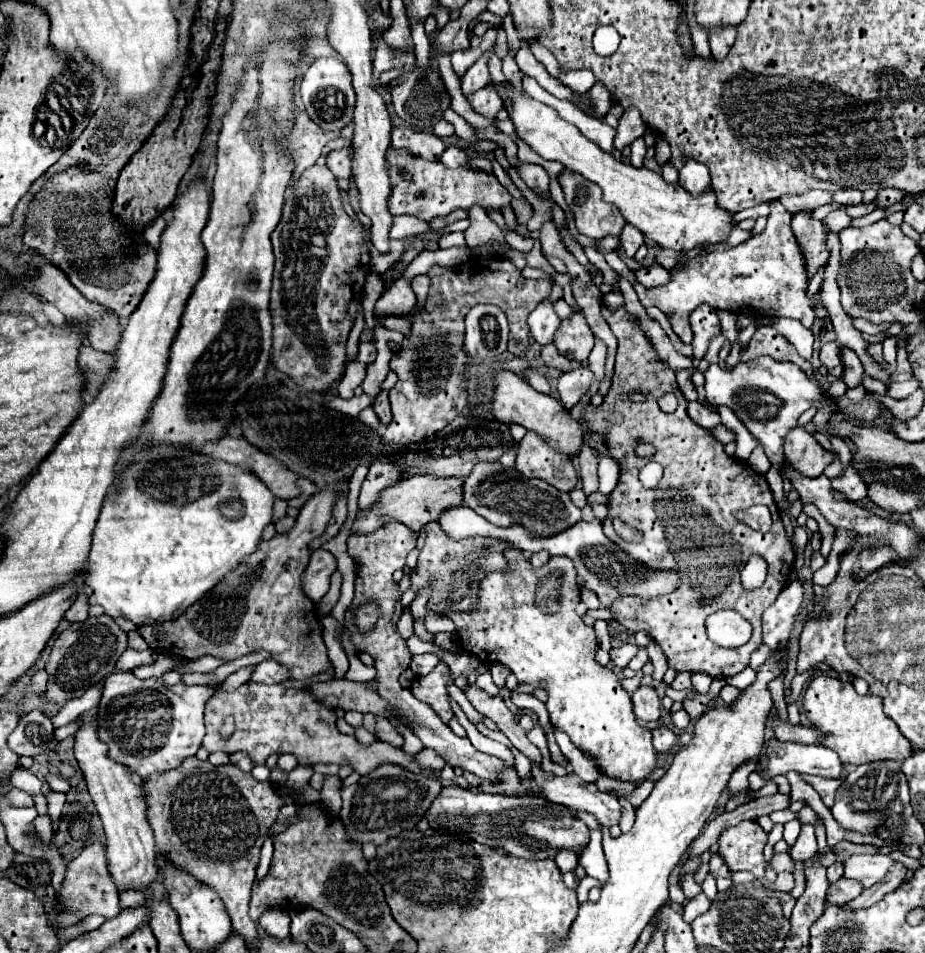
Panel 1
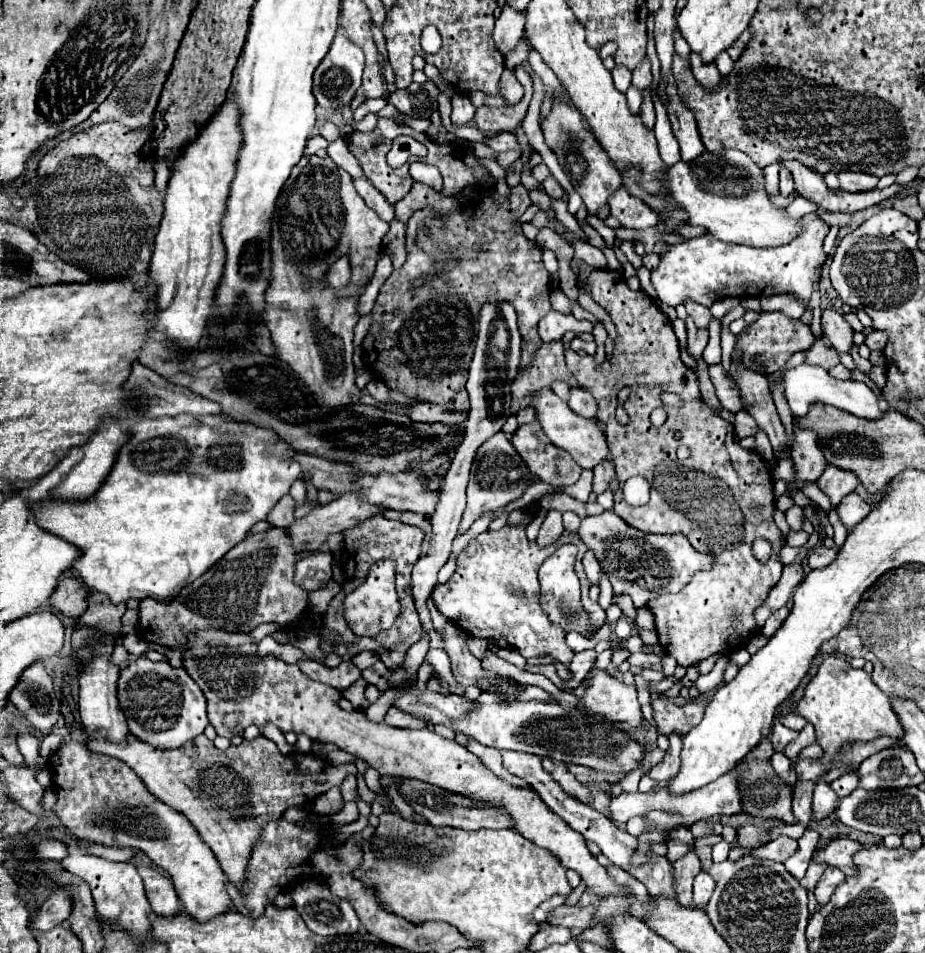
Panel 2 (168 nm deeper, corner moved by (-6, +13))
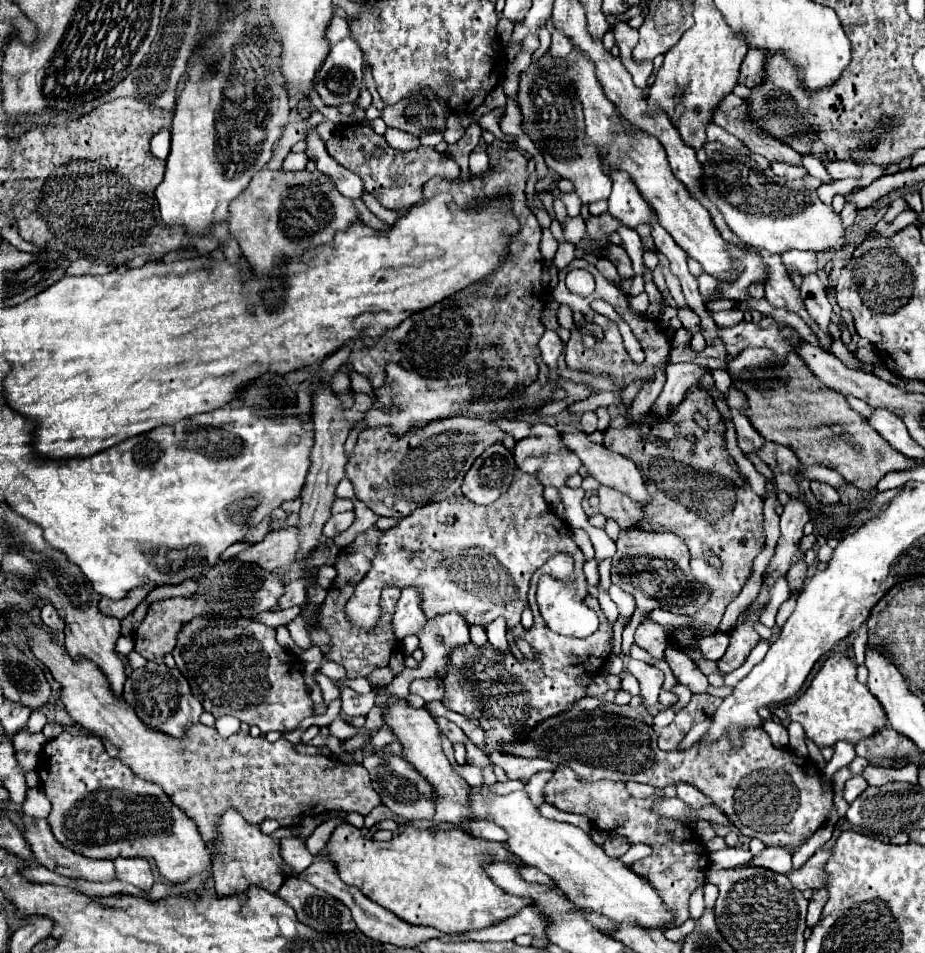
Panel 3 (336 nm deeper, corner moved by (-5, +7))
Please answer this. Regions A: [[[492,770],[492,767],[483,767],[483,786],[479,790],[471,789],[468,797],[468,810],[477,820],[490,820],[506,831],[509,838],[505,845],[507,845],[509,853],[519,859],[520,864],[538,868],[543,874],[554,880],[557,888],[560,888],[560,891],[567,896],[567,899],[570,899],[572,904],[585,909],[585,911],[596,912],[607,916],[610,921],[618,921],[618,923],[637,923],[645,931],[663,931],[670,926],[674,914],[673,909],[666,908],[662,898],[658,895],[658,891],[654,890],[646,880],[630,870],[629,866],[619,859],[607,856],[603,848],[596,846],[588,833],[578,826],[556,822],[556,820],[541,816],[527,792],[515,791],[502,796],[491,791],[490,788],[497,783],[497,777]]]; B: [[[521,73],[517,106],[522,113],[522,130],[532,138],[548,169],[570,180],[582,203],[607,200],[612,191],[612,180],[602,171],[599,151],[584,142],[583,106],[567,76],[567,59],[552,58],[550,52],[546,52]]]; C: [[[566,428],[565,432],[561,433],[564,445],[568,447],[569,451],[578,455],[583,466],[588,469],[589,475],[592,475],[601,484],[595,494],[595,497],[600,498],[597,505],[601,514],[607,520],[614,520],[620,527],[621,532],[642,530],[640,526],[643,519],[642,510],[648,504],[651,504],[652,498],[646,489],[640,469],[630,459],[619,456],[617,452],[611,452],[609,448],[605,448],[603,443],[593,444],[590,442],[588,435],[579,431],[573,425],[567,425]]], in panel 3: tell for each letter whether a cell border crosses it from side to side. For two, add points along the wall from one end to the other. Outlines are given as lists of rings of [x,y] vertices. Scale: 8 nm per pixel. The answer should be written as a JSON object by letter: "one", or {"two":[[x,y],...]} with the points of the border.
{"A":"one","B":"one","C":{"two":[[601,485],[616,488],[642,509]]}}

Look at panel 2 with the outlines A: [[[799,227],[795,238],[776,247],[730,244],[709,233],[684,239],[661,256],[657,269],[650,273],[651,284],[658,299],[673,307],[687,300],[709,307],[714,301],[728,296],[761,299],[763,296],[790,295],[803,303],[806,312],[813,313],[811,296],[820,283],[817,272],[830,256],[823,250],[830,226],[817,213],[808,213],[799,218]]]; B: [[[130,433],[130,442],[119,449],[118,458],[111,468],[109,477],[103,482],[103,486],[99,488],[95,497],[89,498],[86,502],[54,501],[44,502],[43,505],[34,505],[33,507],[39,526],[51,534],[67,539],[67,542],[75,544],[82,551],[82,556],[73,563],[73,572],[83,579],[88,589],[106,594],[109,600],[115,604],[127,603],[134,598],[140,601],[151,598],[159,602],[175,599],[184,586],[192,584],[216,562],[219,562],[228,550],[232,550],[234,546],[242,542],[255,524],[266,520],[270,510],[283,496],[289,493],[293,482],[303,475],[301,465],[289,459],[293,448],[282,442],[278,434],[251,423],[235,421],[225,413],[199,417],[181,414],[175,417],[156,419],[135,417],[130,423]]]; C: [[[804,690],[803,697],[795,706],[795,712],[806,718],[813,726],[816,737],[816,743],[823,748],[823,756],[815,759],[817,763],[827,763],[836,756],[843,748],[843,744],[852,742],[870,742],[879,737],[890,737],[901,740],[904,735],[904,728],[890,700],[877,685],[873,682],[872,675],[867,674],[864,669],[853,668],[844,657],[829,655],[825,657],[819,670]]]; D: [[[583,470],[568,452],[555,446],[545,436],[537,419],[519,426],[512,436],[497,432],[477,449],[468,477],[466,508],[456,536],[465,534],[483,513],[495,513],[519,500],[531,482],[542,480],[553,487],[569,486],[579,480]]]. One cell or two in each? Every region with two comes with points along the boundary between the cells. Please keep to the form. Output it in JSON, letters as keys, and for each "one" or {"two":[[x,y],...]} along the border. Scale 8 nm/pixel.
{"A":"one","B":"one","C":"one","D":{"two":[[511,436],[509,441],[514,449],[538,479]]}}

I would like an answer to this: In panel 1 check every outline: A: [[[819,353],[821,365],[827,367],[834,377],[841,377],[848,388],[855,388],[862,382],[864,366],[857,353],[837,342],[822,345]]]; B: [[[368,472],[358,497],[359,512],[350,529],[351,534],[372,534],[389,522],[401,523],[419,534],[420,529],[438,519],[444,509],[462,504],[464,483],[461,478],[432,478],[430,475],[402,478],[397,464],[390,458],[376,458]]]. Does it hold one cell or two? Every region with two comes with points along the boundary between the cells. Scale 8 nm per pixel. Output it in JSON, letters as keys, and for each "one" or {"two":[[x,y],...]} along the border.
{"A":{"two":[[840,346],[840,362],[841,377]]},"B":{"two":[[401,478],[394,484],[387,486],[368,507],[359,508]]}}

